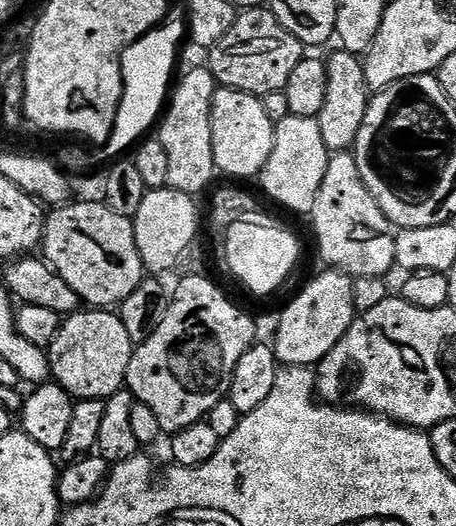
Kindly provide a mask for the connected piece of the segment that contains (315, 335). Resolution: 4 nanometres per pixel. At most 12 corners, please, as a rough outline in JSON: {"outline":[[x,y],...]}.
{"outline":[[325,269],[289,304],[278,364],[316,368],[358,314],[353,279]]}

